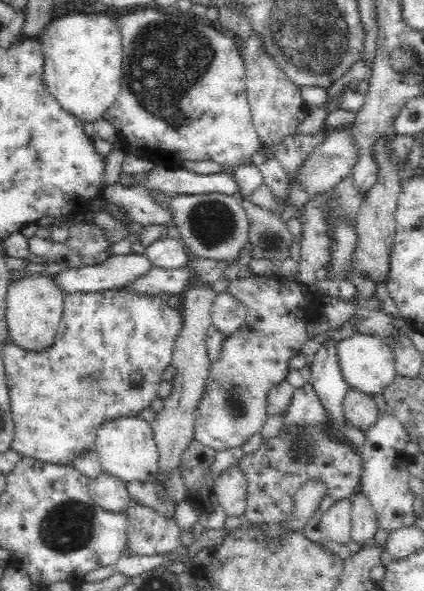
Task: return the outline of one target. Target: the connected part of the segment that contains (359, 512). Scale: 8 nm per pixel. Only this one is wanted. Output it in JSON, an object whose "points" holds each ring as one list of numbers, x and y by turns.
{"points":[[356,491,352,496,352,532,351,540,359,545,373,541,378,530,378,516,371,501,365,494]]}

